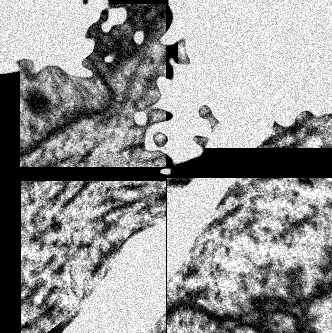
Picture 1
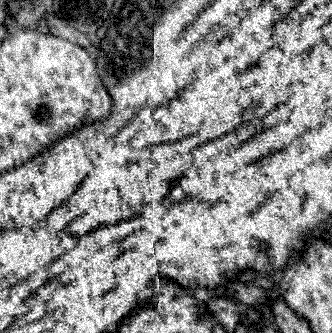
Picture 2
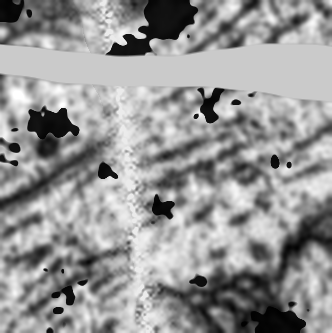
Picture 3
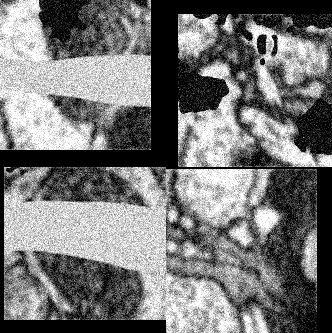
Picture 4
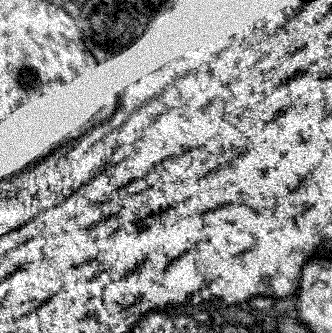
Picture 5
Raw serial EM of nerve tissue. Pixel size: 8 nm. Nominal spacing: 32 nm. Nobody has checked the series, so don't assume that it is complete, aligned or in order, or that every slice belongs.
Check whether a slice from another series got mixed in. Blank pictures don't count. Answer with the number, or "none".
4

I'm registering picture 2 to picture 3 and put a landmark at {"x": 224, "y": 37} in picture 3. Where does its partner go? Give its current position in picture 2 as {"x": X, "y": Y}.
{"x": 228, "y": 69}

